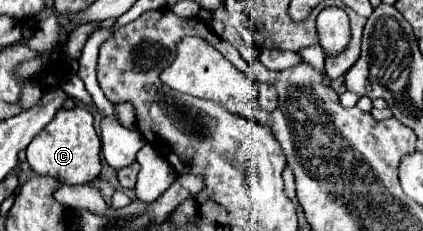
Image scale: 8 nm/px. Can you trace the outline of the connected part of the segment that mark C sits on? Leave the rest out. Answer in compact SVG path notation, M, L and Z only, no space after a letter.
M77 106L71 110L61 108L55 118L33 138L27 146L27 162L41 176L53 176L63 184L89 184L101 172L99 160L101 140L93 126L93 116L87 108Z

